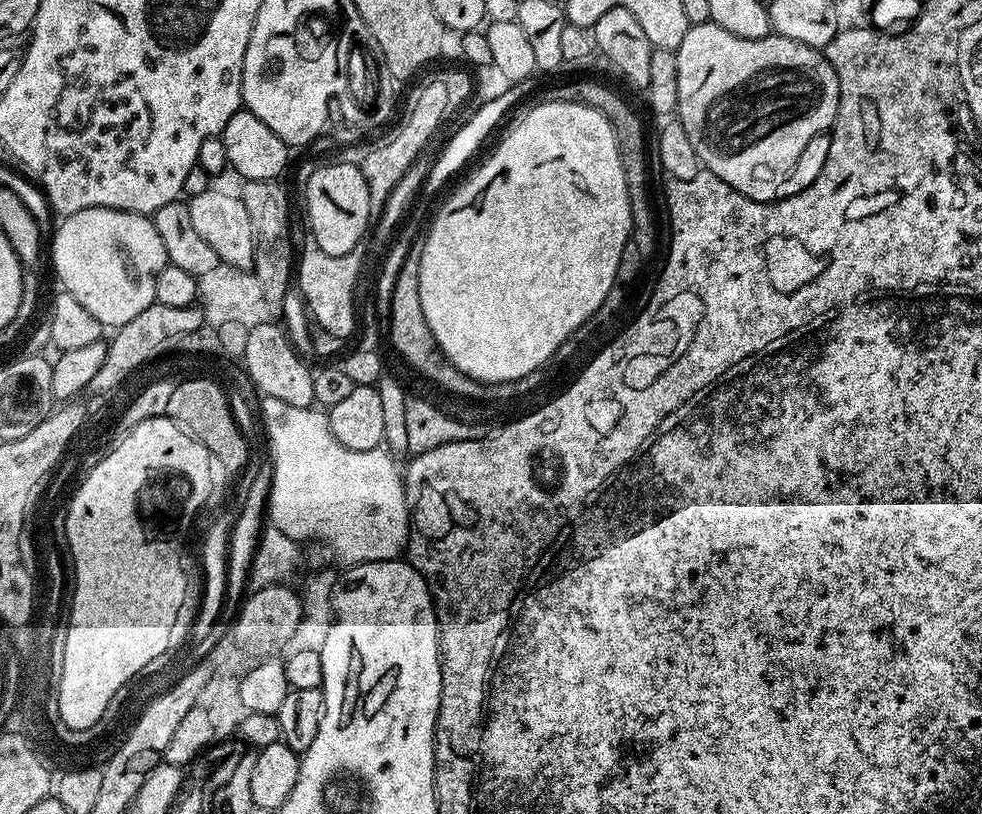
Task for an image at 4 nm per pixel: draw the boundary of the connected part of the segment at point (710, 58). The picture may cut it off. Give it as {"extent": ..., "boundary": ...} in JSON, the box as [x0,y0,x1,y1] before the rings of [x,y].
{"extent":[675,24,840,202],"boundary":[[[693,24],[688,29],[686,38],[682,38],[682,46],[676,48],[676,61],[678,62],[678,106],[675,115],[678,122],[690,134],[690,142],[694,142],[694,150],[698,154],[701,165],[711,175],[718,177],[721,184],[734,186],[736,192],[741,192],[749,200],[763,200],[771,202],[777,199],[779,188],[788,180],[788,175],[796,168],[800,155],[808,148],[808,143],[819,132],[827,133],[832,123],[838,118],[840,110],[840,78],[834,70],[831,59],[821,49],[811,48],[802,42],[794,42],[794,38],[769,34],[766,38],[751,40],[738,38],[730,34],[730,30],[722,30],[717,24]]]}

